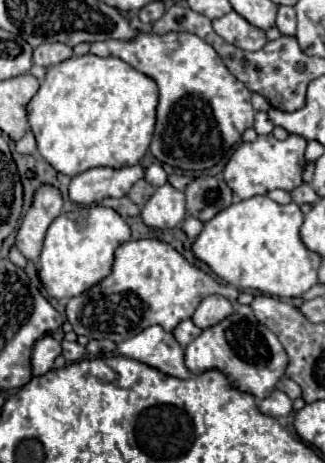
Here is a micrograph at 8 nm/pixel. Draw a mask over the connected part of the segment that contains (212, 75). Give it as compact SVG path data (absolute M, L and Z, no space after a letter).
M137 33L129 41L117 41L107 39L99 43L91 43L91 53L99 57L119 57L125 63L131 63L137 71L149 75L155 79L159 87L159 105L157 105L157 125L151 141L151 153L171 167L179 167L185 171L205 171L219 163L225 153L241 141L241 135L245 129L253 127L255 109L251 105L251 91L237 81L229 69L225 69L225 63L217 55L217 51L207 43L201 41L195 33Z

